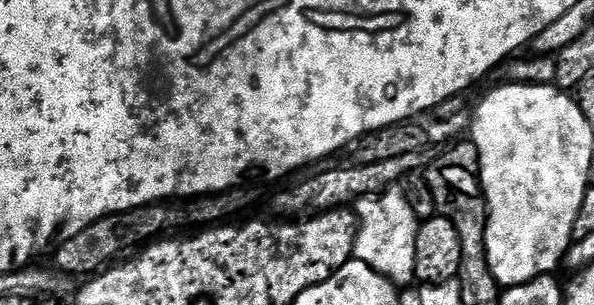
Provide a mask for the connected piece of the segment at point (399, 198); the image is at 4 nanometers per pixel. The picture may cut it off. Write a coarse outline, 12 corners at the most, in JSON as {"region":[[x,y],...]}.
{"region":[[399,188],[361,198],[353,257],[415,281],[419,222]]}

